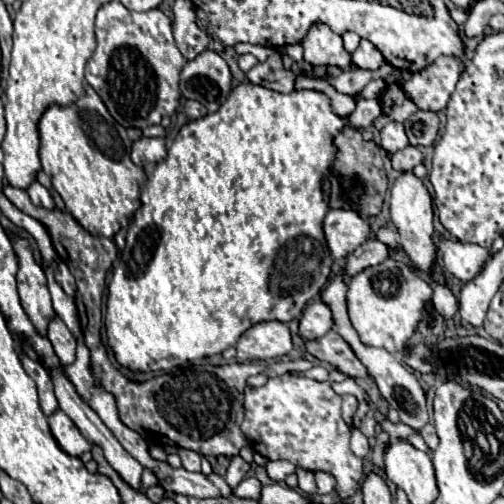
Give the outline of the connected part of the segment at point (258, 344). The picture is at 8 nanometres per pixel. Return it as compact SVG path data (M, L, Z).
M264 321L252 325L236 343L238 361L266 361L284 357L292 351L292 337L286 323Z

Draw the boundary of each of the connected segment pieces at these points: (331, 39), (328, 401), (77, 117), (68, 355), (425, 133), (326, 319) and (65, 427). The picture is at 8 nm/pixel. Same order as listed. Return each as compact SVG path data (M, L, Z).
M314 23L308 29L302 47L304 47L304 59L314 67L326 65L346 69L352 63L352 55L342 45L342 37L324 23Z
M280 375L268 379L262 387L244 389L244 421L242 433L254 451L274 459L286 459L308 471L326 471L336 477L340 497L350 497L364 479L362 459L350 451L350 429L340 415L342 397L334 393L330 381L314 381L308 377Z
M86 85L84 97L80 97L70 107L52 105L38 123L40 129L40 159L42 169L48 177L52 177L54 189L60 193L62 201L66 203L66 211L90 233L98 237L112 239L122 227L126 227L134 213L140 207L140 185L146 181L146 173L142 167L134 165L130 159L132 141L126 135L126 129L120 127L108 109L104 107L102 99Z
M60 317L52 319L48 327L48 339L54 347L56 357L60 357L64 365L70 365L76 357L76 337L68 331L68 327L64 327L64 323L60 323Z
M416 111L404 123L404 129L410 139L410 145L428 147L438 137L438 115L432 111Z
M322 301L306 305L300 319L300 337L304 341L314 341L318 337L324 337L332 327L334 327L332 313Z
M56 411L54 415L48 417L50 431L62 451L66 451L72 457L80 457L84 451L90 451L90 443L82 437L78 427L72 423L72 419L64 411Z

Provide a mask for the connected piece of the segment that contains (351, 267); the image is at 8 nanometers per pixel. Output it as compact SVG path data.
M368 239L352 255L346 257L346 263L344 263L344 281L348 283L356 273L364 271L366 267L382 263L386 257L390 257L392 251L396 251L396 249L390 249L388 245L380 243L378 239Z

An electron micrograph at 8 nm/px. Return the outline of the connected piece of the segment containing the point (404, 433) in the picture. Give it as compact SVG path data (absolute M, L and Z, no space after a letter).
M385 419L380 423L381 429L386 432L391 440L395 440L397 438L406 439L412 434L416 434L417 432L410 428L409 426L399 422L397 424L392 423L388 419Z

